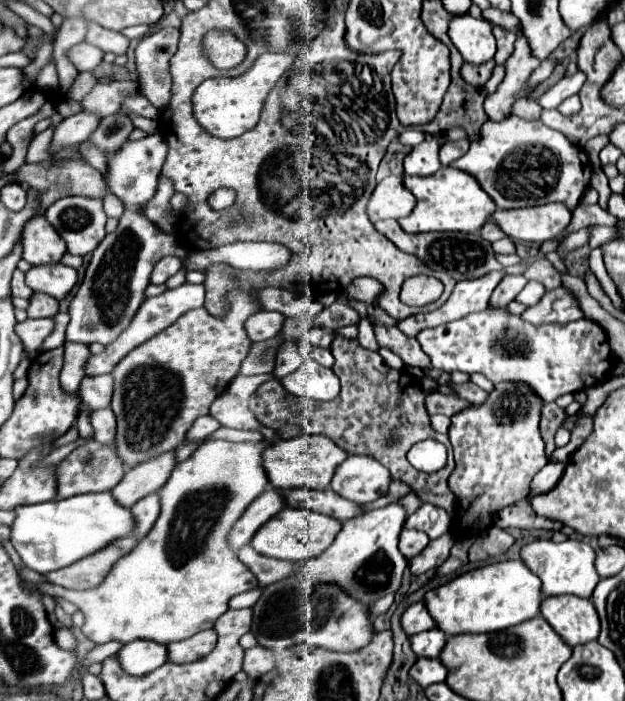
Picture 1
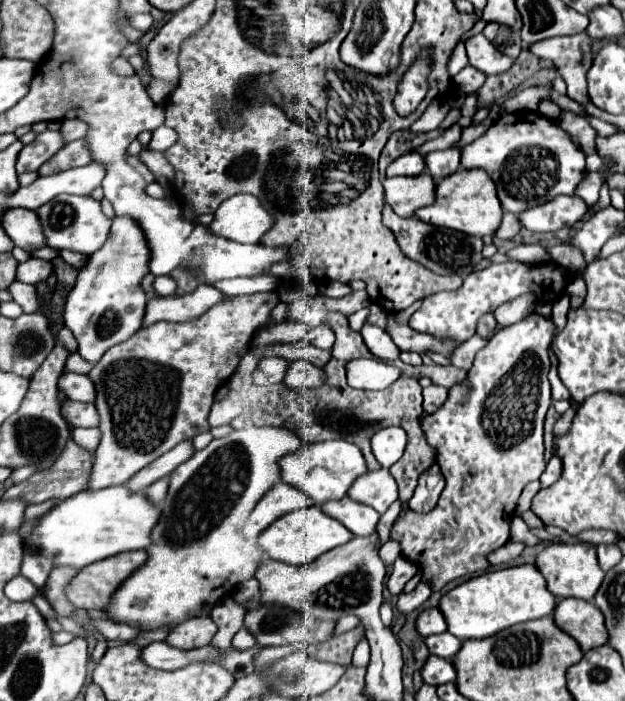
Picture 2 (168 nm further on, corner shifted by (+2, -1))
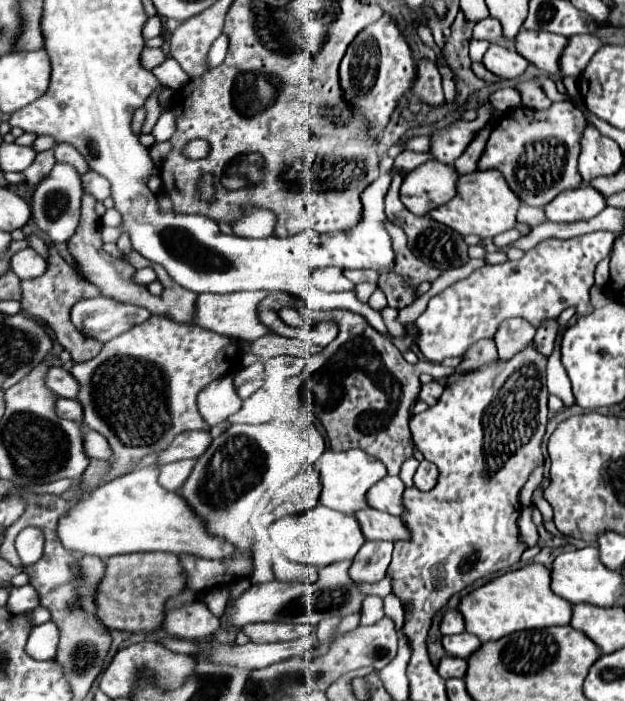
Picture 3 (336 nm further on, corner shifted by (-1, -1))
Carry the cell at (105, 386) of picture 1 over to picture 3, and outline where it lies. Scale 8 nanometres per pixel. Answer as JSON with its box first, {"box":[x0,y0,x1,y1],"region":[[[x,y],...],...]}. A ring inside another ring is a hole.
{"box":[46,368,78,398],"region":[[[50,368],[46,374],[46,386],[56,392],[60,398],[76,398],[78,396],[78,382],[74,382],[74,376],[70,376],[64,368]]]}

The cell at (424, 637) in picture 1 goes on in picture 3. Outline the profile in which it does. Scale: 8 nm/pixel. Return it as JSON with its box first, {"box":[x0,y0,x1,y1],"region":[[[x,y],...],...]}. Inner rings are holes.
{"box":[442,632,480,658],"region":[[[462,632],[462,634],[456,634],[456,636],[444,636],[442,638],[442,644],[444,644],[444,650],[450,656],[468,658],[480,646],[480,640],[474,634]]]}

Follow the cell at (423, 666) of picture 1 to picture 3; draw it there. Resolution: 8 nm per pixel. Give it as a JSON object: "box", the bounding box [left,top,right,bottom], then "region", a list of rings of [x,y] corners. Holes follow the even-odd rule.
{"box":[438,656,468,678],"region":[[[444,656],[438,664],[438,674],[442,678],[464,678],[466,674],[466,668],[468,668],[468,662],[462,660],[462,658],[454,658],[454,656]]]}

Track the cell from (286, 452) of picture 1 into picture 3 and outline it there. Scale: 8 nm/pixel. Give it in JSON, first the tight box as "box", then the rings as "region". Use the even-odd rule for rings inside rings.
{"box":[316,450,386,514],"region":[[[326,450],[316,462],[316,470],[320,474],[320,484],[322,484],[320,504],[332,510],[338,510],[342,514],[354,514],[366,508],[368,488],[386,476],[386,468],[382,466],[382,462],[378,462],[376,458],[370,458],[364,450],[344,450],[344,452]]]}

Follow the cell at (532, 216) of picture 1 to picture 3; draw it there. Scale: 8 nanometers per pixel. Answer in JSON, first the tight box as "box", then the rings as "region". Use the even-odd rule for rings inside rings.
{"box":[546,186,606,222],"region":[[[582,186],[578,190],[566,190],[554,198],[554,202],[546,204],[546,220],[550,222],[578,222],[590,220],[598,212],[606,208],[606,198],[590,186]]]}

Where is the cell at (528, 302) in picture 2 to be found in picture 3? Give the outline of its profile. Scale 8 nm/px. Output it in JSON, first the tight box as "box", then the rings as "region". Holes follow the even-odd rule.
{"box":[494,318,536,358],"region":[[[510,318],[502,322],[494,338],[498,346],[498,358],[512,358],[512,354],[518,354],[522,346],[526,346],[534,338],[534,334],[536,330],[522,318]]]}

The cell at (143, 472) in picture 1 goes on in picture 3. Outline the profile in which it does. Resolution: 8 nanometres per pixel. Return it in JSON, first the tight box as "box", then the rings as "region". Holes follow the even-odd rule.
{"box":[156,432,212,466],"region":[[[190,432],[190,434],[180,434],[178,438],[174,438],[174,442],[162,450],[162,454],[158,454],[156,464],[164,466],[170,462],[178,462],[178,460],[186,460],[186,458],[198,458],[204,454],[204,450],[208,448],[208,444],[212,442],[210,432]]]}

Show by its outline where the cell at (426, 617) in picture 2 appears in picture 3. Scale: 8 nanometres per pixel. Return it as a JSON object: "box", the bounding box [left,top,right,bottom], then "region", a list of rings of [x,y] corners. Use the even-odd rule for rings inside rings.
{"box":[440,610,464,636],"region":[[[446,610],[440,622],[440,634],[446,636],[446,634],[460,634],[460,632],[464,632],[462,614],[458,610]]]}

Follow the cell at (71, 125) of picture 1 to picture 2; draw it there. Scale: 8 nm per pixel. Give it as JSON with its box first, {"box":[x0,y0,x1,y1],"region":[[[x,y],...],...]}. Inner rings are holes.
{"box":[15,130,65,174],"region":[[[45,130],[45,132],[39,134],[31,144],[23,146],[23,150],[19,152],[17,164],[15,164],[17,174],[39,170],[39,166],[41,166],[43,162],[47,162],[61,146],[65,146],[65,142],[63,142],[63,138],[61,138],[61,132]]]}

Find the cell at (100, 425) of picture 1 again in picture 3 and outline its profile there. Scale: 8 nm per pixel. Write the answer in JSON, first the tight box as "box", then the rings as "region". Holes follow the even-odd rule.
{"box":[56,398,82,422],"region":[[[60,398],[56,402],[56,414],[58,414],[58,418],[68,418],[68,420],[74,420],[74,422],[82,422],[82,404],[78,400]]]}

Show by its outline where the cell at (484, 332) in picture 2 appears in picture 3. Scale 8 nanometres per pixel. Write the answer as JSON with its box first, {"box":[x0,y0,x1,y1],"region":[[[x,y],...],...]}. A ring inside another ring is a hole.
{"box":[456,338,498,372],"region":[[[482,338],[478,342],[474,342],[474,346],[468,348],[468,352],[464,354],[464,362],[456,368],[456,372],[468,372],[474,370],[486,362],[492,362],[498,358],[496,352],[496,344],[492,338]]]}

